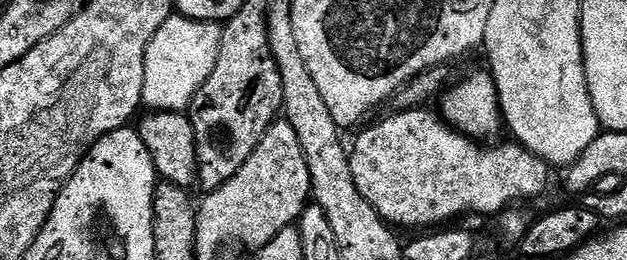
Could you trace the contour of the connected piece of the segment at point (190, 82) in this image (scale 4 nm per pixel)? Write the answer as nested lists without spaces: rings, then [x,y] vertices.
[[[172,16],[157,28],[149,48],[145,52],[145,84],[143,85],[143,106],[148,111],[186,111],[195,94],[209,80],[213,64],[221,48],[223,26],[218,22],[202,22],[182,16]]]

